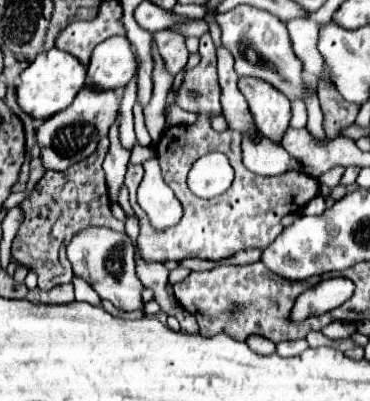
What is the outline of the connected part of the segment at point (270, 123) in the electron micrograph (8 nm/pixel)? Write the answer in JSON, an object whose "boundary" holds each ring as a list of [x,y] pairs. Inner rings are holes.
{"boundary":[[[241,77],[239,91],[249,103],[257,129],[271,141],[279,143],[291,119],[289,99],[285,99],[279,89],[271,87],[271,83],[253,77]]]}

